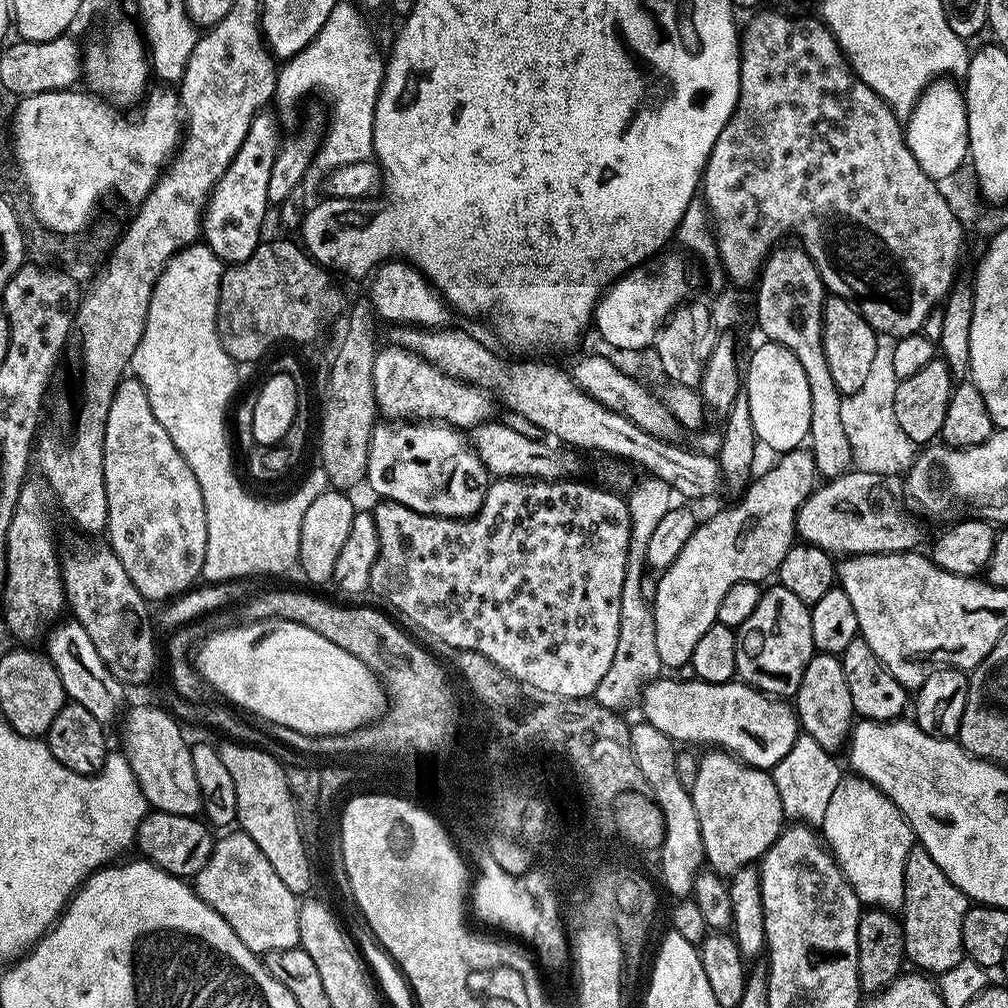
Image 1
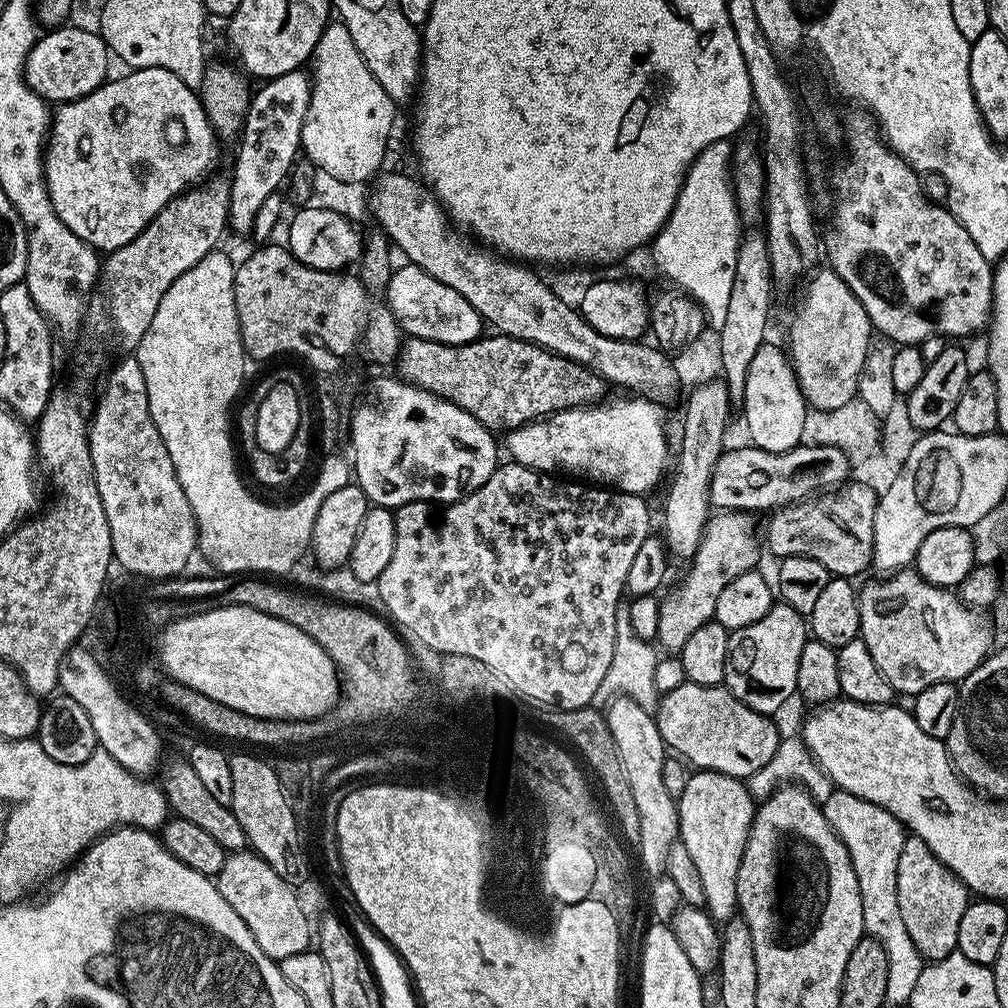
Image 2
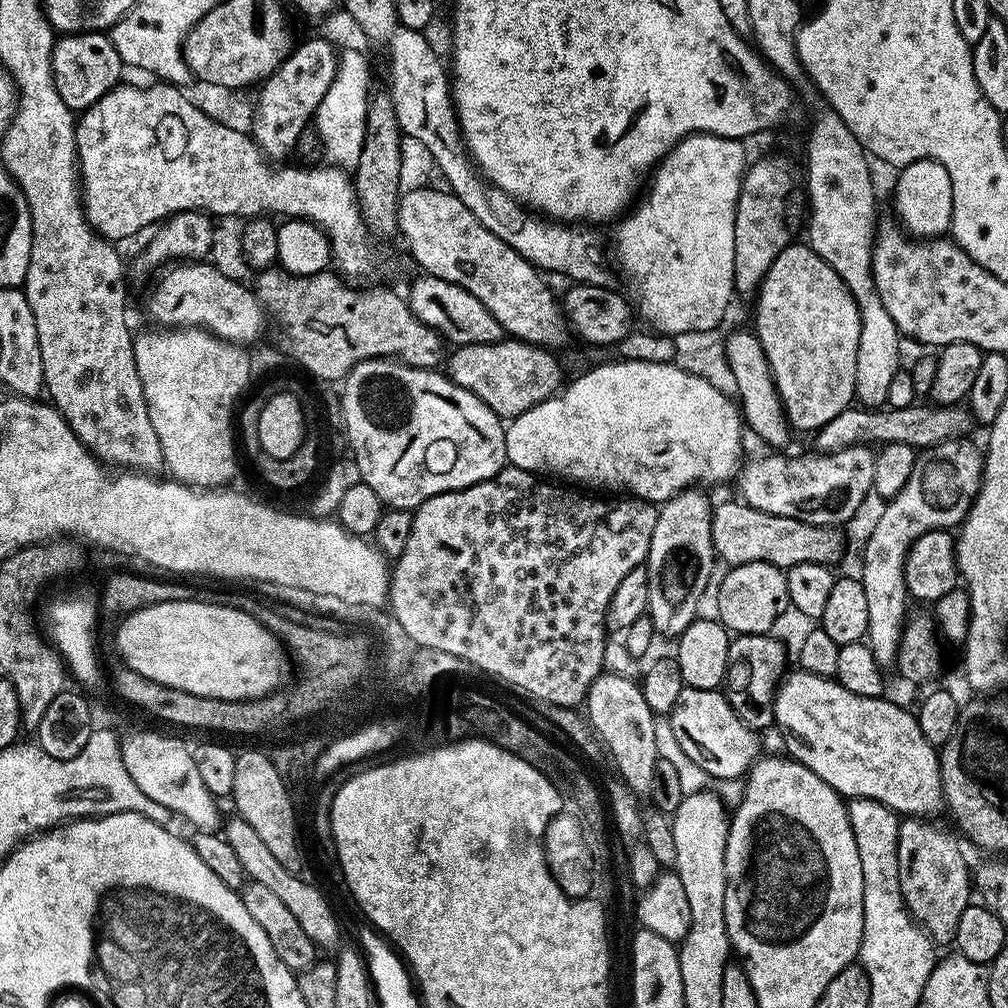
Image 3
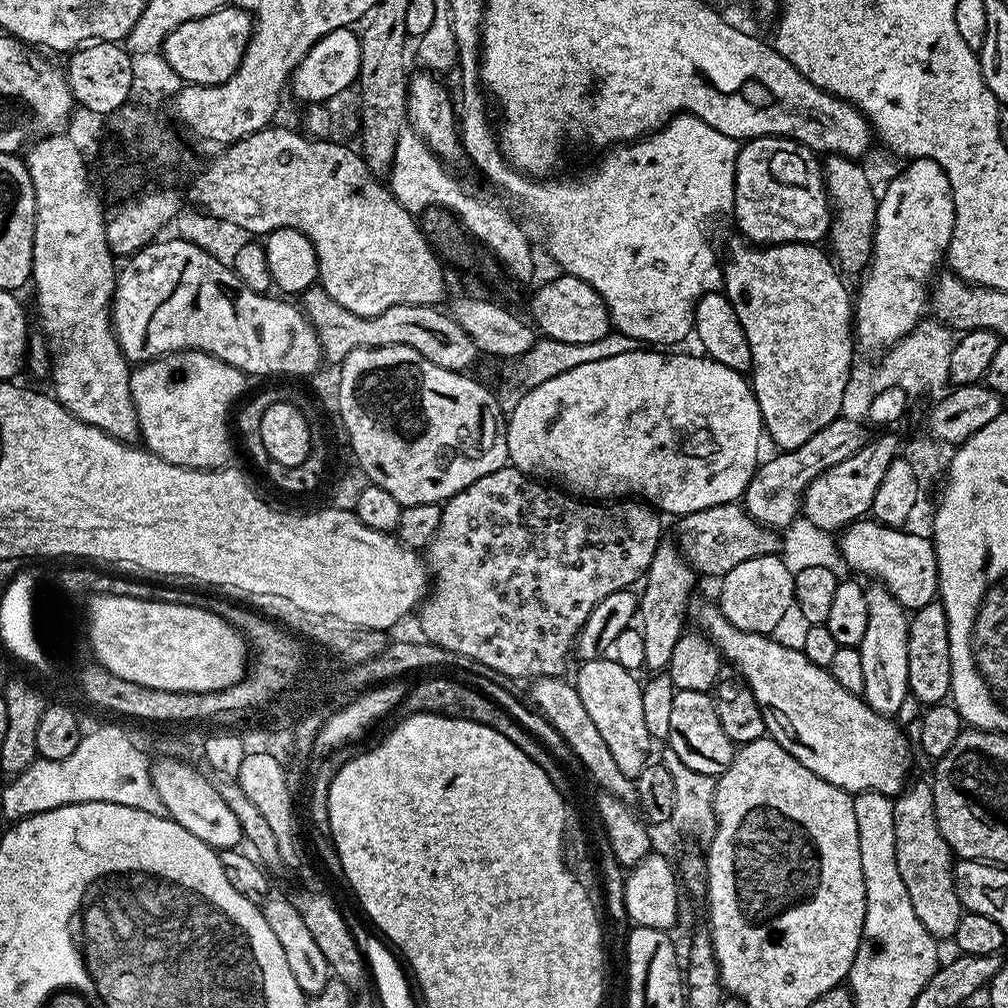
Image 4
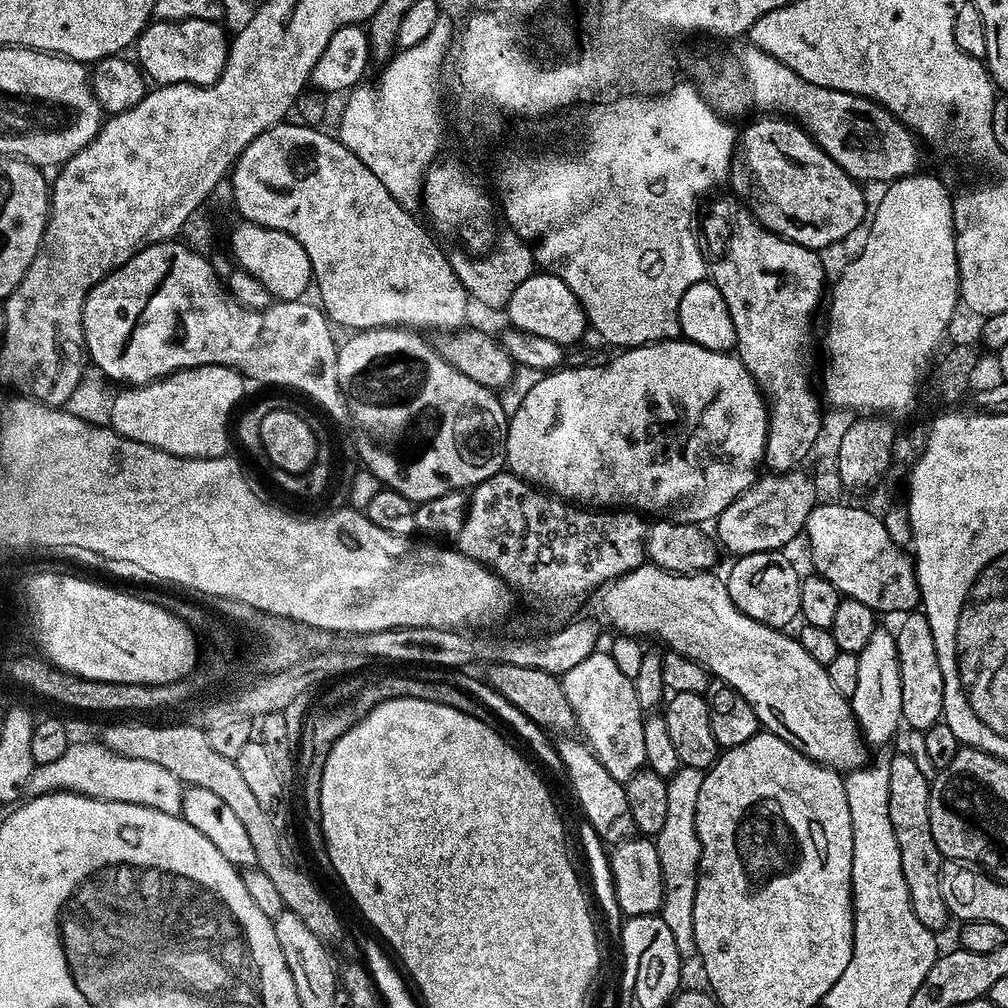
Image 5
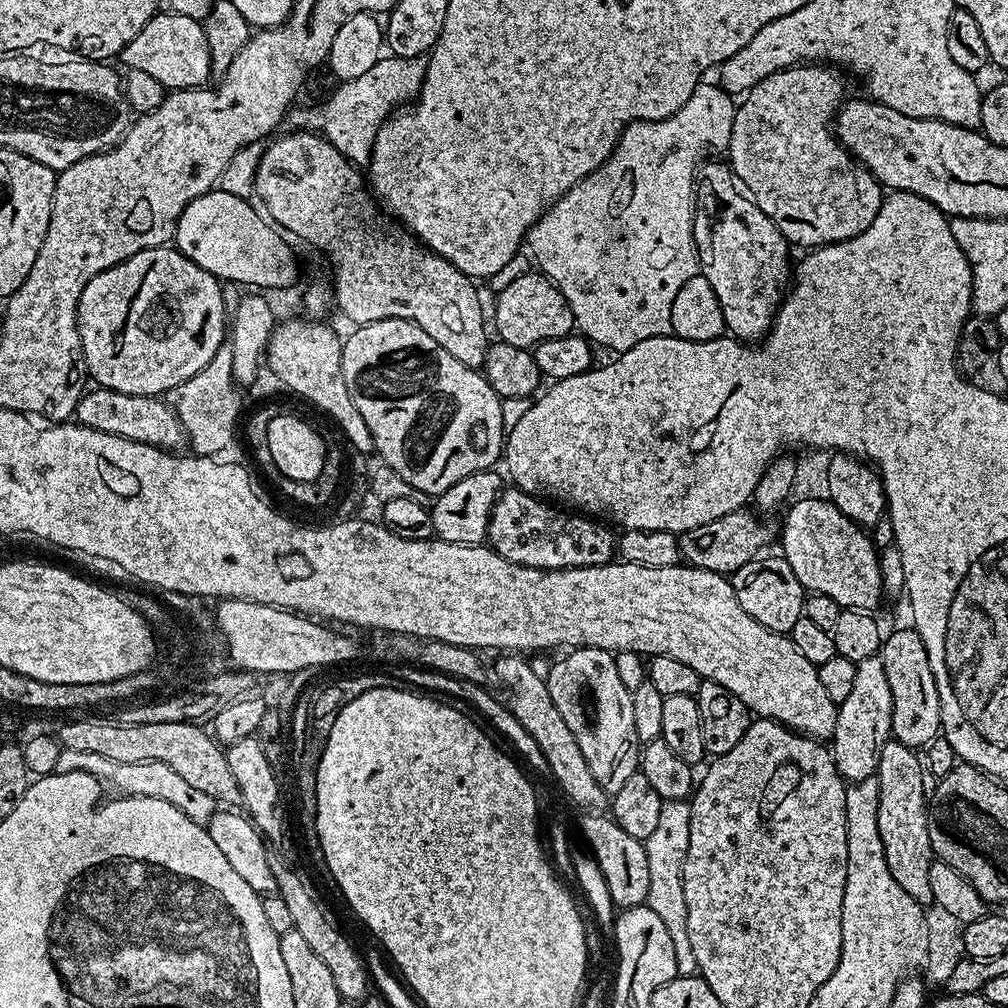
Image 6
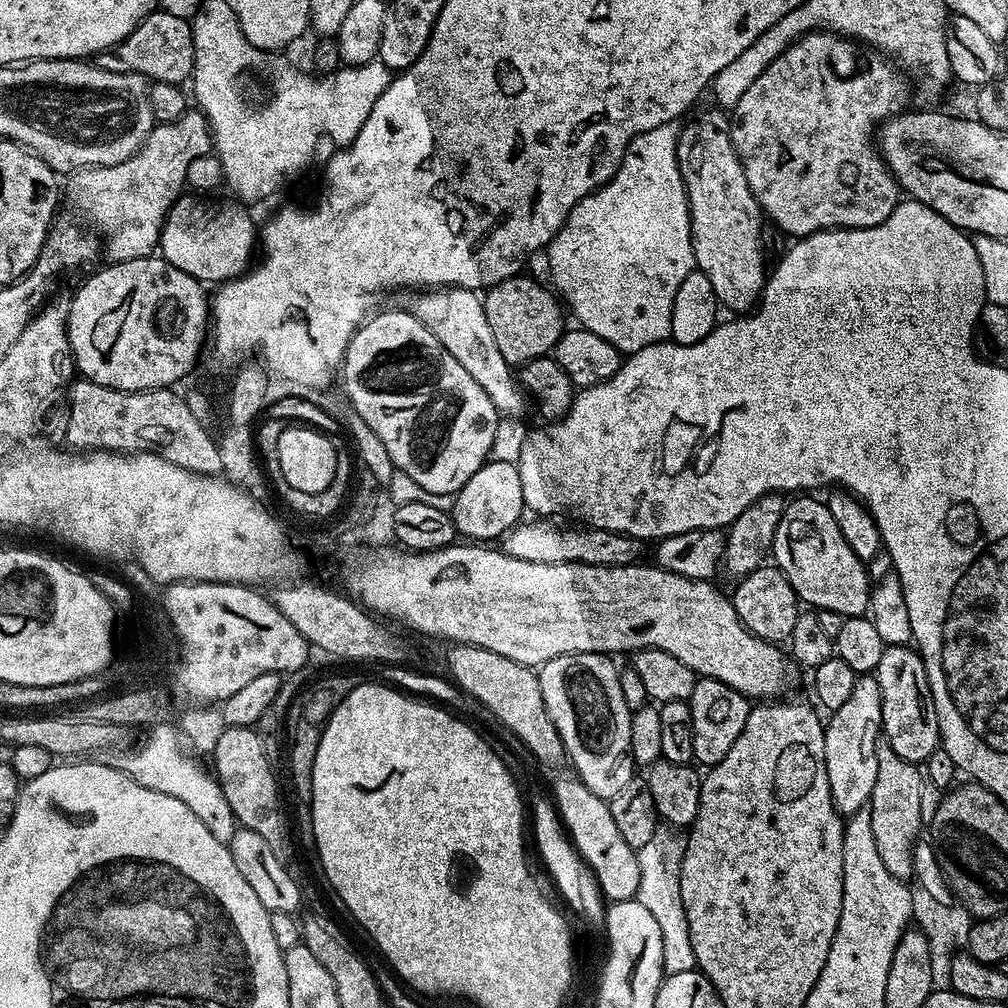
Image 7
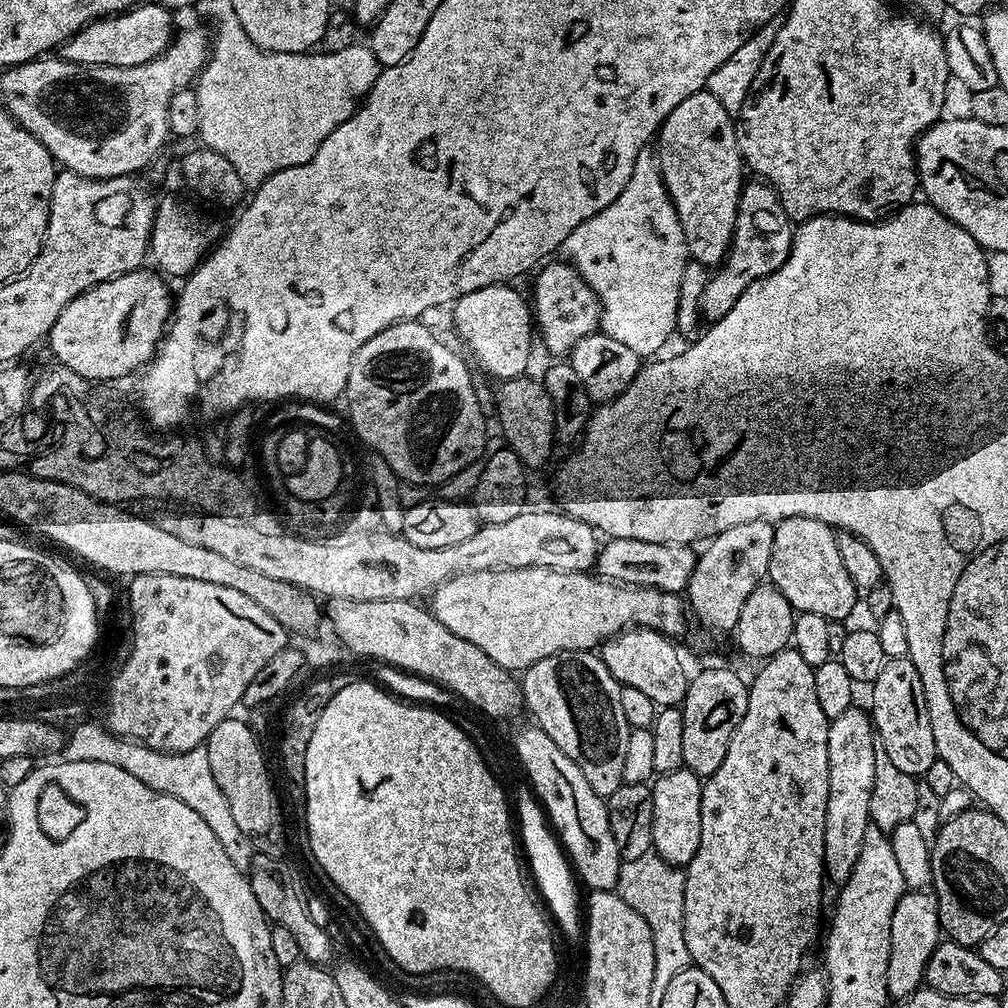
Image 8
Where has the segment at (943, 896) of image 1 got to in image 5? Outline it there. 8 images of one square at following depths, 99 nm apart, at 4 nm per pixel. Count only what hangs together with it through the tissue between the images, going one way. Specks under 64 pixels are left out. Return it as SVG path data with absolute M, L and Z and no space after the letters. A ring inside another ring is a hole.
M907 754L892 756L888 762L890 770L890 823L894 825L894 838L898 838L898 850L902 854L902 878L906 878L906 890L910 890L910 906L918 914L918 922L934 934L950 923L948 907L942 898L938 883L942 857L930 834L930 790L931 783L918 768L918 762Z

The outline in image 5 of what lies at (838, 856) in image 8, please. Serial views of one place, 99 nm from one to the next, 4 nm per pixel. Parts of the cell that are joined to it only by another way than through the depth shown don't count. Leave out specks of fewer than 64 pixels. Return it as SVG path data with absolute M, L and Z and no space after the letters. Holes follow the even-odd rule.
M884 626L870 634L870 642L856 653L858 658L858 687L850 697L852 713L860 734L869 745L888 744L892 735L902 728L902 678L898 674L898 646L895 635Z

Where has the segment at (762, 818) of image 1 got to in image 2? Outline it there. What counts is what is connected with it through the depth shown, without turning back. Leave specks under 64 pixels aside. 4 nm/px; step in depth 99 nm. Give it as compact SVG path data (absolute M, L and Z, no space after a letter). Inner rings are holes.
M696 770L689 775L686 790L682 790L678 798L678 807L678 840L686 846L686 854L694 858L698 878L702 878L706 911L714 921L727 922L738 912L738 866L742 866L742 854L746 850L752 819L756 817L757 801L741 777Z

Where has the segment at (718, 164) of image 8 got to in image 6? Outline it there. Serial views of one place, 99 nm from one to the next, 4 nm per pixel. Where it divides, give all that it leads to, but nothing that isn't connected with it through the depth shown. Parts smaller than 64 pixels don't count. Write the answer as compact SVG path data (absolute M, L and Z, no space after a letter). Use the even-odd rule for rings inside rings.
M725 174L709 186L708 192L716 199L716 225L702 240L702 259L699 275L710 282L722 308L725 329L741 342L759 342L768 335L772 320L790 288L790 245L784 235L758 210L751 196L739 187L732 188L734 180Z

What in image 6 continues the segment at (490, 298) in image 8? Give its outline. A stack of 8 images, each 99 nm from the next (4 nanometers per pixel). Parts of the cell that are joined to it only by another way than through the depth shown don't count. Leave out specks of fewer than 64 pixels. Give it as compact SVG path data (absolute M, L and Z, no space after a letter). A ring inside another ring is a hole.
M529 270L524 275L514 278L495 297L496 332L501 341L510 346L535 349L543 340L553 340L569 335L573 331L572 311L562 298L562 294L548 280L547 276L536 270Z

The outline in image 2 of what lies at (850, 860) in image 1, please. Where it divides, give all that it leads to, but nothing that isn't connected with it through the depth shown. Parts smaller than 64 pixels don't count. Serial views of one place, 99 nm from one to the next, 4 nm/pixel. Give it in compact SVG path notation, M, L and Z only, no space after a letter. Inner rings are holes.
M834 790L822 807L824 817L840 835L840 840L850 854L854 874L858 874L865 933L882 942L882 950L886 950L886 962L890 962L885 1001L889 1005L907 1005L926 961L914 942L910 942L910 934L906 934L906 925L898 910L898 854L902 854L906 829L898 818L894 818L894 814L874 802L866 802L866 798L858 798L858 794Z

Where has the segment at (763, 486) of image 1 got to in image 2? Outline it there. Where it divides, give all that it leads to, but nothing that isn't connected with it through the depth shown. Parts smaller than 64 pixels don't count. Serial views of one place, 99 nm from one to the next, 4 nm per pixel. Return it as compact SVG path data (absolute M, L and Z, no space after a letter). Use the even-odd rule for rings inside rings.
M725 511L715 513L709 519L699 548L689 563L690 570L676 592L676 598L664 598L661 601L657 641L662 648L664 646L668 648L667 651L678 652L695 630L715 617L722 590L734 578L753 571L759 565L762 546L759 535L754 532L754 520L751 513Z

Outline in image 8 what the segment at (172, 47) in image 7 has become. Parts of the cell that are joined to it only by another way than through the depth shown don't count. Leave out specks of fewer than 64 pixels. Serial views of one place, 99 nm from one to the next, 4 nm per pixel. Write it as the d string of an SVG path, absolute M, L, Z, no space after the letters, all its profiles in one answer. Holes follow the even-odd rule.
M158 2L152 4L140 4L128 9L126 12L118 12L115 16L104 16L101 20L94 20L91 24L86 24L65 40L58 49L59 59L69 60L71 64L81 64L82 66L142 66L142 62L159 60L162 53L168 49L174 35L172 28L173 13L162 7Z

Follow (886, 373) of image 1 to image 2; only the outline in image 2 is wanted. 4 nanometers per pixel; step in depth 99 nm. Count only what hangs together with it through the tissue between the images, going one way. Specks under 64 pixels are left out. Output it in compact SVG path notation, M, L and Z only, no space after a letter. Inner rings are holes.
M857 398L846 402L846 406L838 406L838 410L809 410L806 422L802 422L800 444L821 444L842 450L855 483L883 490L890 486L890 482L894 482L894 478L898 478L898 470L902 470L910 450L914 450L917 435L908 417L907 407L897 407L881 420L866 406L866 402Z

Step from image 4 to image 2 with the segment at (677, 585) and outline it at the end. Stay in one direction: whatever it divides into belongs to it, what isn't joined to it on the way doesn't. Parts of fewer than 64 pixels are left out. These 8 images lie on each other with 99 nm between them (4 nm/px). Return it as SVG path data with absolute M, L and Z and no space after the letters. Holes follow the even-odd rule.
M723 378L699 384L691 389L692 399L689 400L682 422L682 442L678 456L678 466L674 480L670 486L666 502L664 504L664 532L662 539L668 548L669 555L676 561L691 561L697 548L701 543L704 529L710 519L712 512L711 500L709 498L710 478L713 476L714 466L724 451L724 432L732 418L732 407L729 402L728 387Z

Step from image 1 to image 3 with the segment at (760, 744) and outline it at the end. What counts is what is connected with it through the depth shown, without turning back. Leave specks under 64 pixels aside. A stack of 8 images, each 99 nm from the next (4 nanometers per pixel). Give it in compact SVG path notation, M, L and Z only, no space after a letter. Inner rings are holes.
M685 687L682 694L678 694L678 702L670 713L674 738L686 750L686 755L706 774L710 774L713 781L736 780L745 775L748 769L756 763L756 736L753 729L748 728L738 714L730 706L727 696L723 691L711 688L710 690L698 690Z

